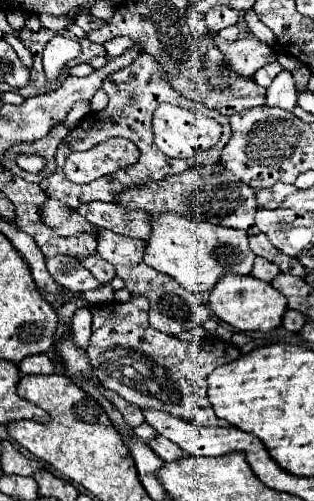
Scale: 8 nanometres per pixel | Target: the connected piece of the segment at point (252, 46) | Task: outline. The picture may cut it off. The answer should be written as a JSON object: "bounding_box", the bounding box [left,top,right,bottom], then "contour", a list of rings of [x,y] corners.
{"bounding_box":[214,35,276,77],"contour":[[[214,35],[214,39],[216,39],[216,45],[220,47],[220,51],[224,51],[224,61],[238,75],[252,77],[260,67],[276,61],[274,49],[256,37],[244,37],[244,39],[238,39],[234,43],[224,41],[218,35]]]}

